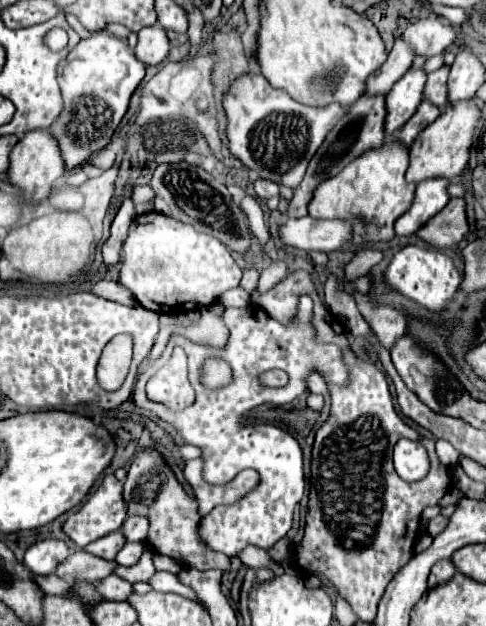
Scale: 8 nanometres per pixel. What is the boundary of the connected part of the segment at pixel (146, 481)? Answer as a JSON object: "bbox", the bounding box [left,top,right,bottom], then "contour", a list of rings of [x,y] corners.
{"bbox":[124,451,230,571],"contour":[[[142,451],[134,459],[132,467],[128,469],[128,475],[124,481],[124,503],[126,503],[128,515],[140,515],[150,521],[146,541],[156,553],[168,555],[184,567],[194,567],[200,571],[206,571],[206,569],[228,571],[230,557],[224,553],[206,549],[206,545],[198,539],[200,515],[198,515],[196,499],[182,489],[182,485],[172,475],[170,467],[160,461],[162,457],[158,453]]]}

